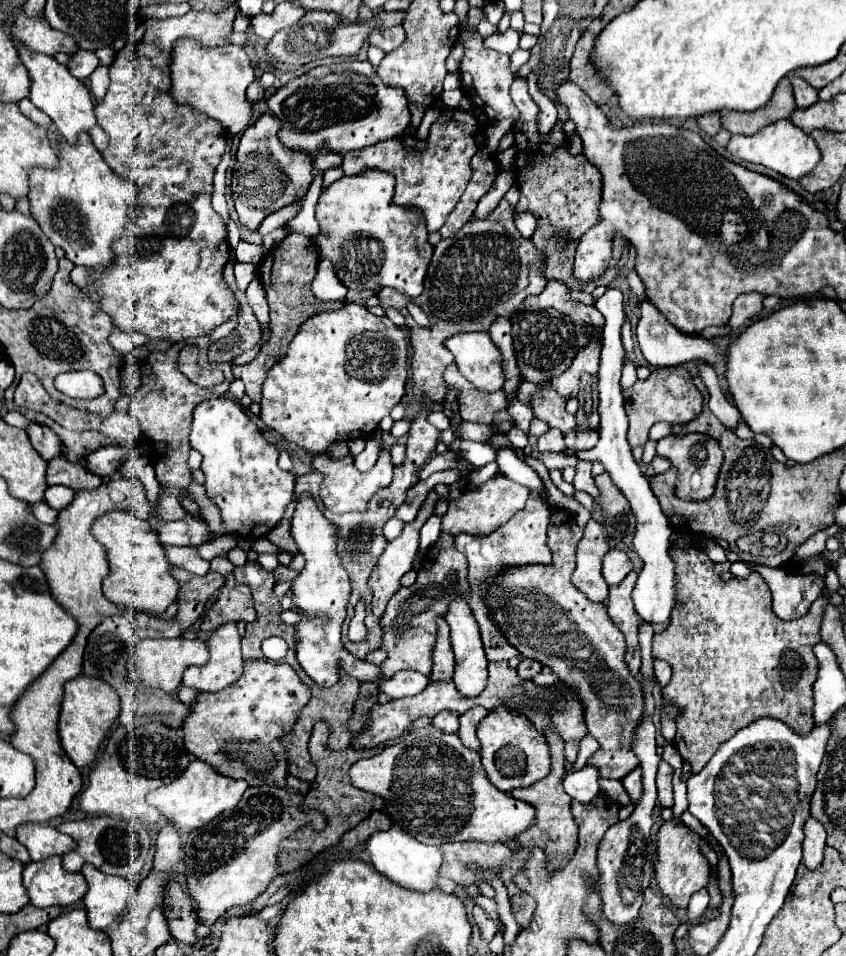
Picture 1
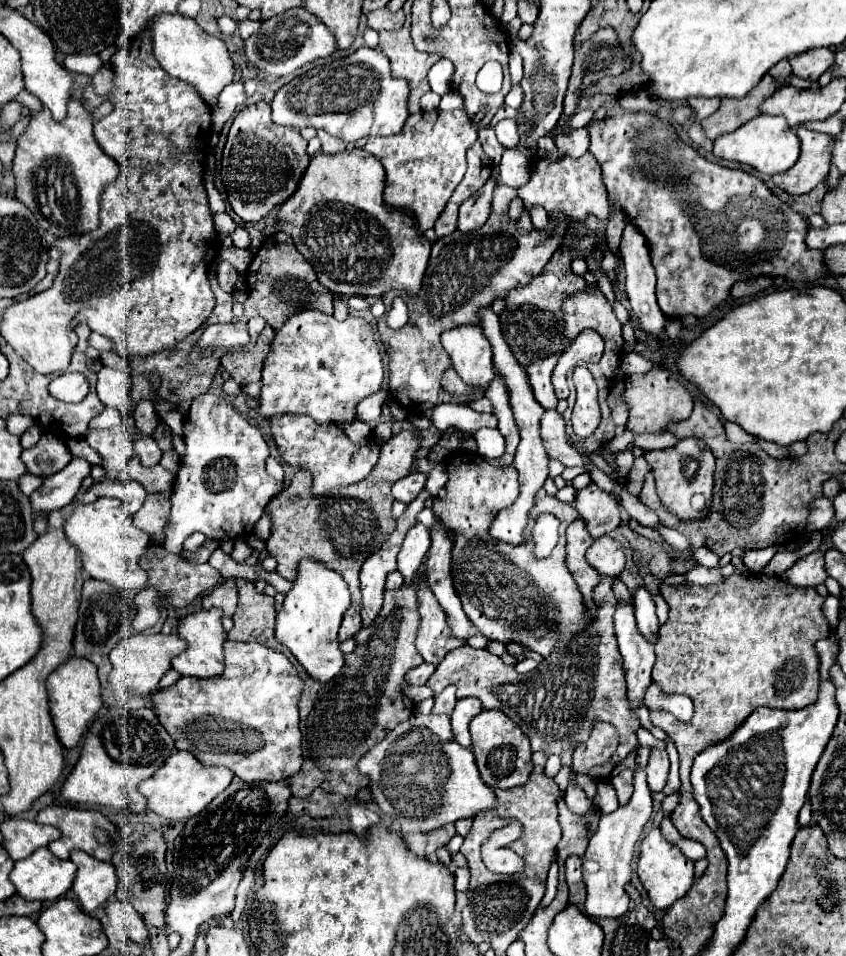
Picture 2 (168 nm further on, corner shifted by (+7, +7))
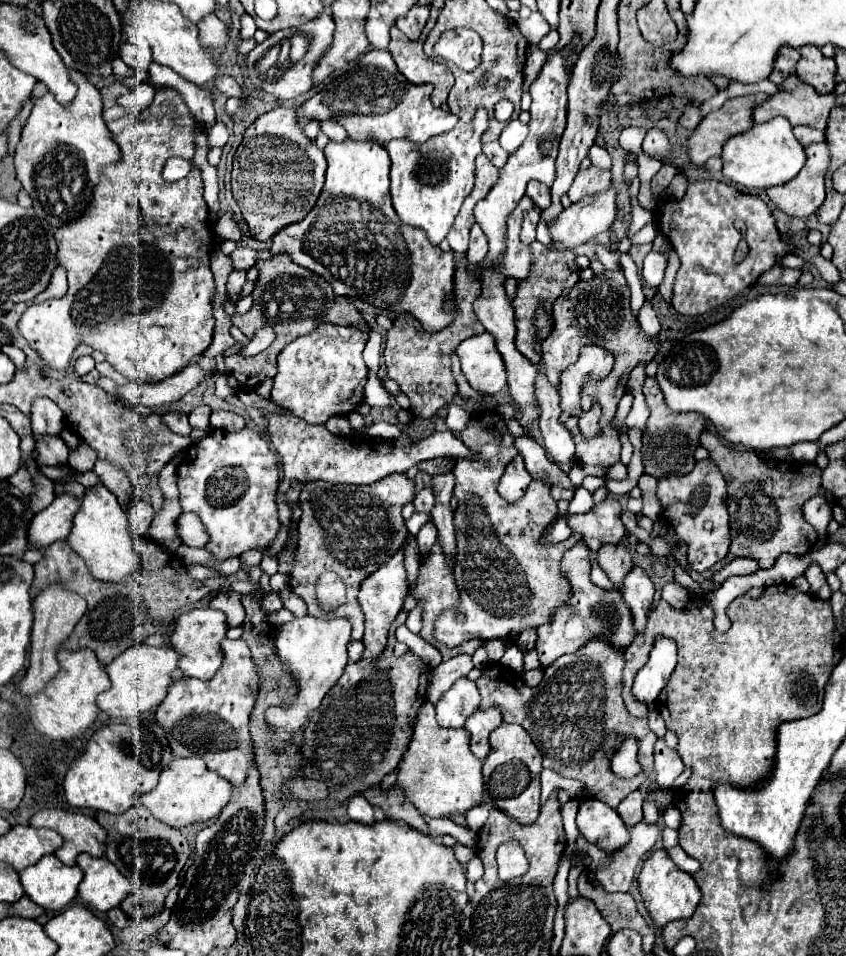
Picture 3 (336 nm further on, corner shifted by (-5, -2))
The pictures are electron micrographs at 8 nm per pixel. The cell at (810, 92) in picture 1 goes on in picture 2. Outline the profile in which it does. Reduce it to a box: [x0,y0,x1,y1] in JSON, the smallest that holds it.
[768,59,790,81]

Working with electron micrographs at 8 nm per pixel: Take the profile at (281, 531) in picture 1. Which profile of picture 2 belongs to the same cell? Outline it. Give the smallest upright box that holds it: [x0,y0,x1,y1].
[266,431,420,642]

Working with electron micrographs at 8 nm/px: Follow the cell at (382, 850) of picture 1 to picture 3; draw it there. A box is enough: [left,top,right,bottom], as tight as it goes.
[348,796,376,824]

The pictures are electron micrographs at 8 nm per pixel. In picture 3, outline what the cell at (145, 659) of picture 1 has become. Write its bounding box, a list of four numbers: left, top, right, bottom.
[98,644,182,718]

